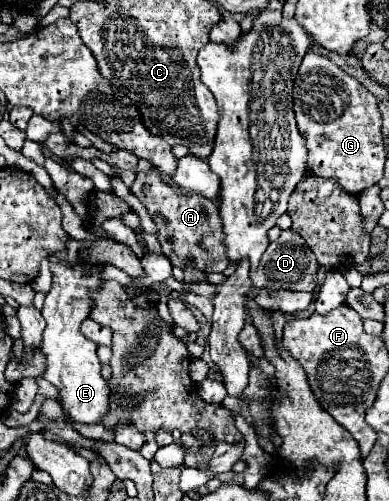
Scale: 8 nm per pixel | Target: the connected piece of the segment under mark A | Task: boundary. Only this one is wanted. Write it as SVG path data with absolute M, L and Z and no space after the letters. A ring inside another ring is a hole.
M151 168L147 174L137 174L131 186L131 194L135 194L147 208L151 220L157 226L161 252L171 260L173 266L179 266L181 270L185 270L187 266L195 266L205 274L223 272L229 266L229 258L225 258L225 246L221 242L225 234L221 234L221 218L215 202L195 192L187 192L189 196L179 196L159 178L155 168Z

